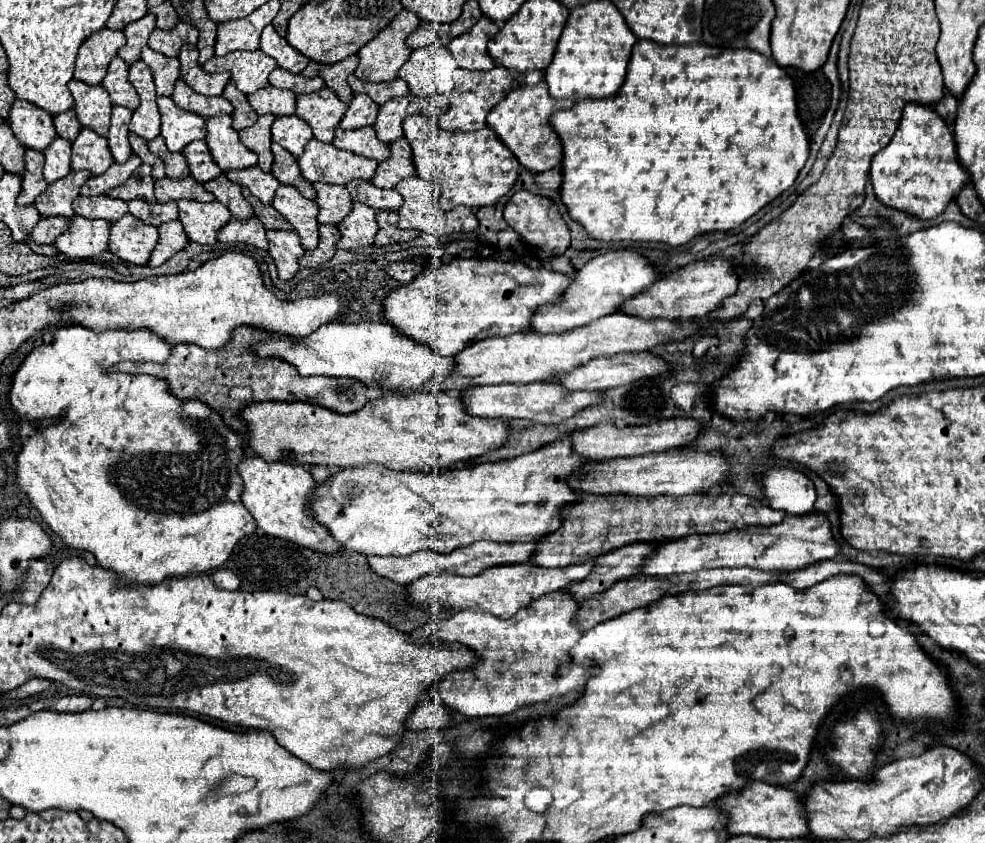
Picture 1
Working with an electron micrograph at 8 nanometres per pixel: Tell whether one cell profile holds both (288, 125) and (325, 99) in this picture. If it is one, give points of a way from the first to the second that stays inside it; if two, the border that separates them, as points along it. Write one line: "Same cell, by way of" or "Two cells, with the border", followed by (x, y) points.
Two cells, with the border (296, 113), (300, 118), (302, 118), (302, 120), (305, 120), (312, 127), (314, 138)

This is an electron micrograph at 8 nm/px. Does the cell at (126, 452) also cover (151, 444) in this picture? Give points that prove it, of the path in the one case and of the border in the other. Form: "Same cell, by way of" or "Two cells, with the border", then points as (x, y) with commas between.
Same cell, by way of (139, 447)

